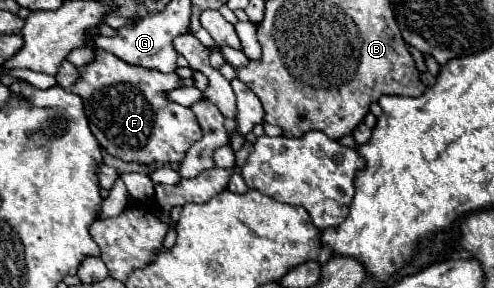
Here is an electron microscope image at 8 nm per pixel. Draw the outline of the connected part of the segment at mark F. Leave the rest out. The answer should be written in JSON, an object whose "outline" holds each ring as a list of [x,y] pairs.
{"outline":[[[96,49],[96,61],[80,67],[80,79],[70,89],[82,97],[90,131],[112,157],[142,165],[154,161],[176,165],[202,137],[190,107],[166,101],[166,91],[176,87],[180,87],[176,73],[128,65],[112,53]]]}

